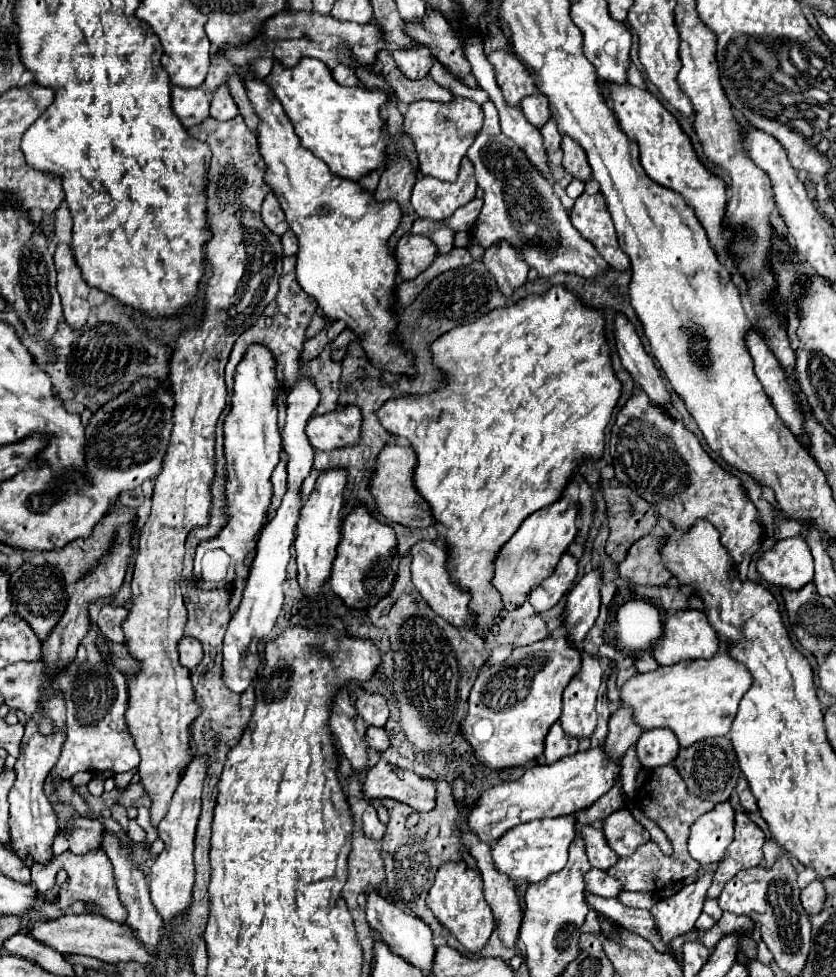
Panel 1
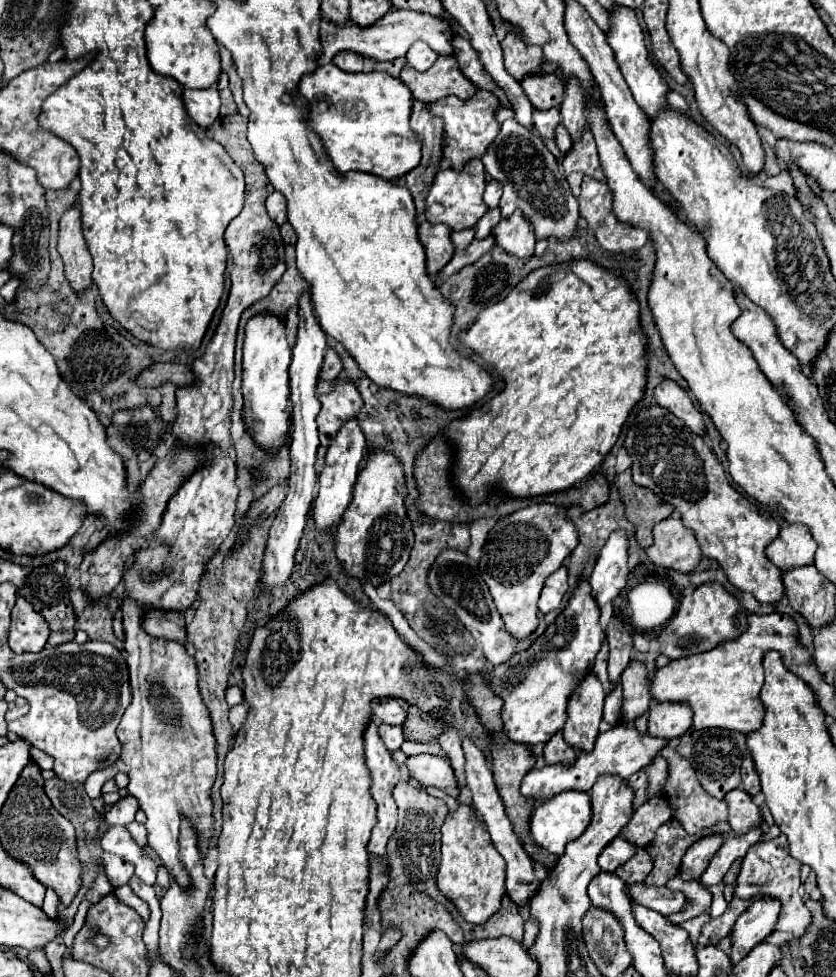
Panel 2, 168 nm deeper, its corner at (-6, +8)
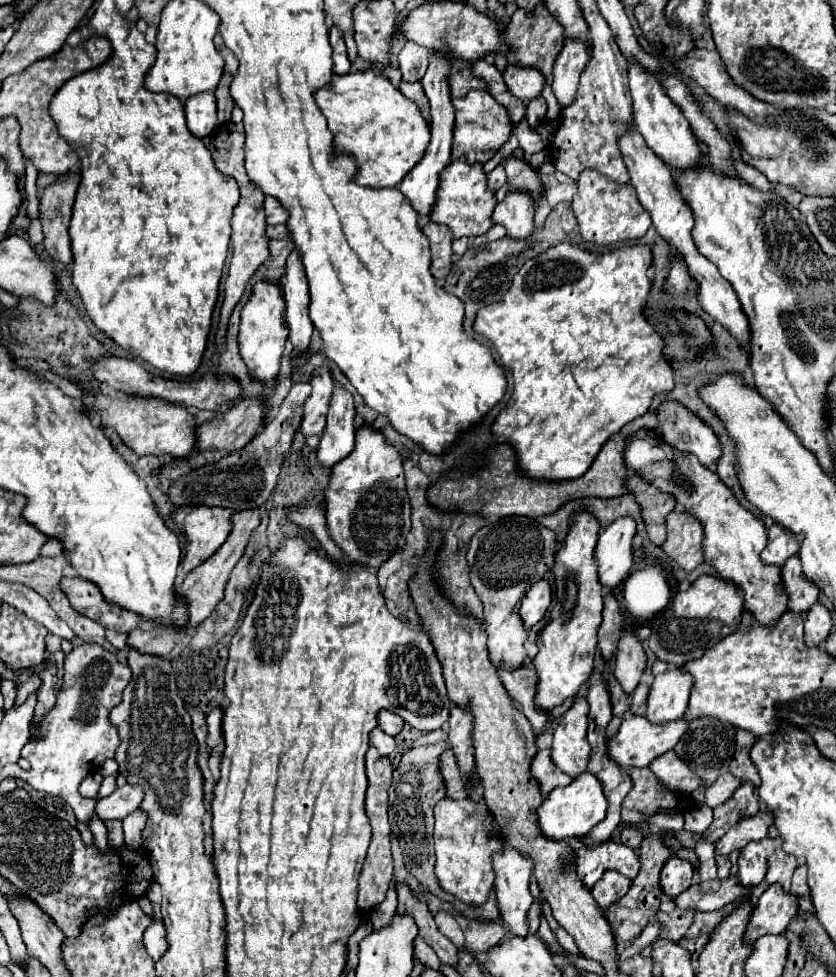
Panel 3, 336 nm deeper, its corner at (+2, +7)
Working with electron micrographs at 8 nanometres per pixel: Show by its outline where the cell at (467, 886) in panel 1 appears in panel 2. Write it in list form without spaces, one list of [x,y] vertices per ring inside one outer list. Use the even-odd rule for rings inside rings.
[[[459,804],[459,808],[445,818],[441,832],[439,890],[457,906],[467,922],[481,926],[501,908],[501,898],[505,894],[505,860],[493,848],[489,832],[473,806]]]

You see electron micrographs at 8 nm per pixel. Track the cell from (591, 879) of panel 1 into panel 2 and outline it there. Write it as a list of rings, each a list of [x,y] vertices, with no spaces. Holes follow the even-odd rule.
[[[633,884],[633,886],[629,886],[629,894],[637,904],[647,906],[655,912],[661,912],[663,916],[681,912],[689,902],[681,890],[671,890],[667,886],[653,888],[653,886],[645,886],[645,884]]]

